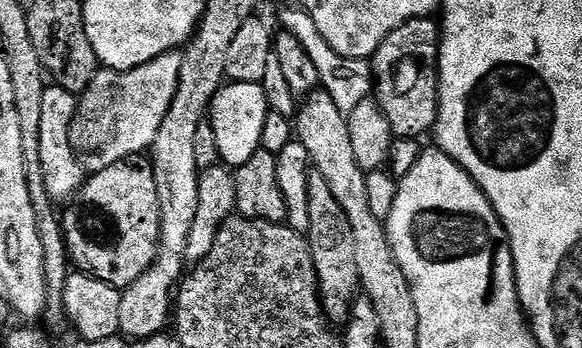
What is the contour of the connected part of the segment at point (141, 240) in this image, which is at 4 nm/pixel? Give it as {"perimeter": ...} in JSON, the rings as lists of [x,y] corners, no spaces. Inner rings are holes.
{"perimeter":[[[140,160],[120,161],[107,171],[99,171],[86,176],[76,197],[68,202],[69,210],[61,217],[61,230],[65,233],[65,251],[70,262],[80,272],[90,273],[95,279],[113,285],[124,291],[151,263],[157,254],[157,244],[161,242],[159,227],[159,195],[155,191],[155,175],[152,164],[140,165]]]}

